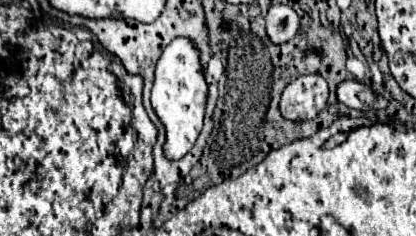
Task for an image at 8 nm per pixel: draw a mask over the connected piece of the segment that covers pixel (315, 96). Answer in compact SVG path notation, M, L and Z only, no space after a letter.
M318 73L302 75L286 85L280 101L280 113L288 121L310 121L326 107L326 101L328 83Z

